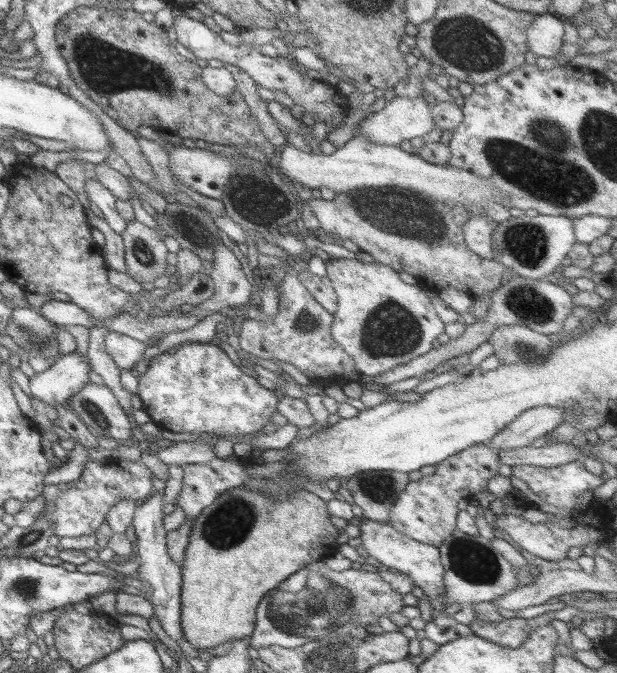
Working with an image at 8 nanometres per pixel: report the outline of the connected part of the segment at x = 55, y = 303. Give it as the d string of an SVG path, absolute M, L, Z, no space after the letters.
M51 299L45 302L40 308L39 313L53 323L57 328L66 328L69 326L85 326L90 329L90 326L95 326L97 322L91 314L80 308L78 305L60 300Z

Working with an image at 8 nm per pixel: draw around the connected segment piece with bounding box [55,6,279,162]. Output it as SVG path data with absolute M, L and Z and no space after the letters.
M77 6L58 21L55 40L62 60L66 60L72 82L124 130L136 131L140 126L146 126L156 131L176 133L182 139L203 140L210 144L246 146L254 143L265 148L269 162L275 161L279 148L268 144L258 120L250 113L242 96L236 91L222 97L207 90L201 78L203 69L182 57L166 31L154 21L144 20L142 14L134 9Z

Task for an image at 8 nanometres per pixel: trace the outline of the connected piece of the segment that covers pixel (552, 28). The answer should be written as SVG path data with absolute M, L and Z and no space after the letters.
M535 14L535 19L527 30L528 51L535 55L537 61L540 57L553 58L562 51L564 41L564 19L556 15Z

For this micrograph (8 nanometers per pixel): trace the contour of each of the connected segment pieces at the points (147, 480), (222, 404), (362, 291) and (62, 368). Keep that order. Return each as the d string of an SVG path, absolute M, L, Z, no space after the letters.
M110 457L101 461L86 463L80 479L64 484L67 488L57 488L58 484L46 485L42 495L45 498L44 518L50 520L52 532L59 538L74 538L95 534L106 520L106 513L119 500L133 500L136 504L144 502L156 490L152 485L150 469L138 461L120 457Z
M187 343L182 345L180 349L176 349L176 352L168 353L164 352L155 357L152 361L149 362L147 366L146 372L142 374L139 378L137 394L140 396L140 400L142 400L141 409L144 412L148 413L151 420L161 429L170 430L170 432L189 432L189 434L200 436L207 432L208 434L215 434L219 437L226 436L238 436L245 434L254 434L254 432L258 432L261 428L264 428L267 424L269 424L270 417L277 410L277 402L278 396L274 393L273 390L265 388L260 385L256 378L246 374L240 367L234 365L234 362L226 355L226 352L221 349L219 346L210 346L210 344L197 344L197 343Z
M339 258L326 261L327 274L337 294L337 309L333 314L331 336L355 362L360 375L376 376L406 364L412 358L426 354L436 346L440 334L445 333L445 323L438 317L431 300L418 284L409 285L398 277L398 271L381 262L364 263L357 259Z
M65 354L47 370L29 378L30 396L53 407L66 405L73 394L90 383L90 370L86 356Z

